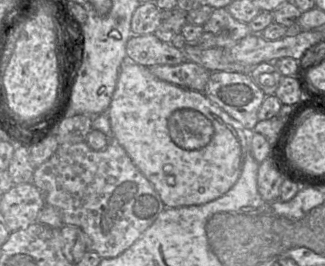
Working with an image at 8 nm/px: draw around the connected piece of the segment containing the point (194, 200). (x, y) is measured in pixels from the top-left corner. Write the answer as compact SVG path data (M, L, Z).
M126 61L119 73L106 112L115 139L137 169L152 184L165 208L201 206L225 195L238 181L247 160L250 134L204 93L181 88L156 78L148 67Z

